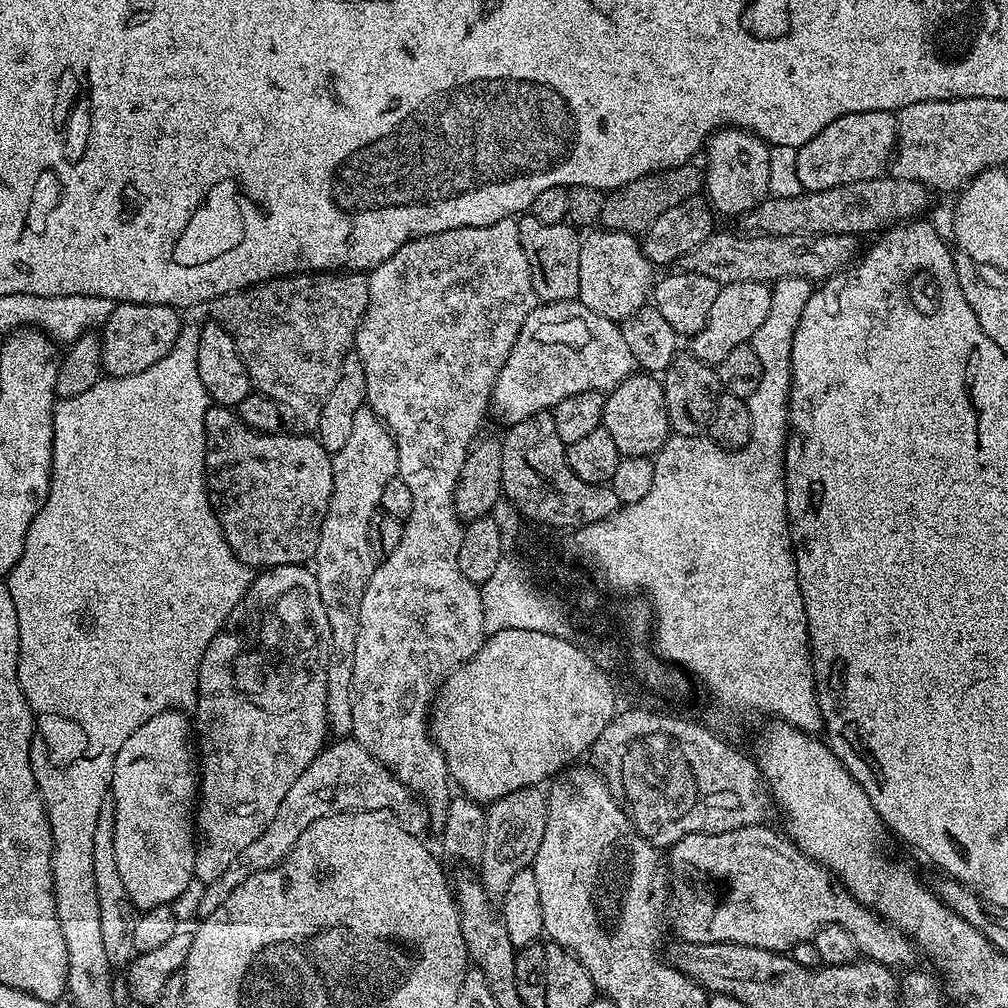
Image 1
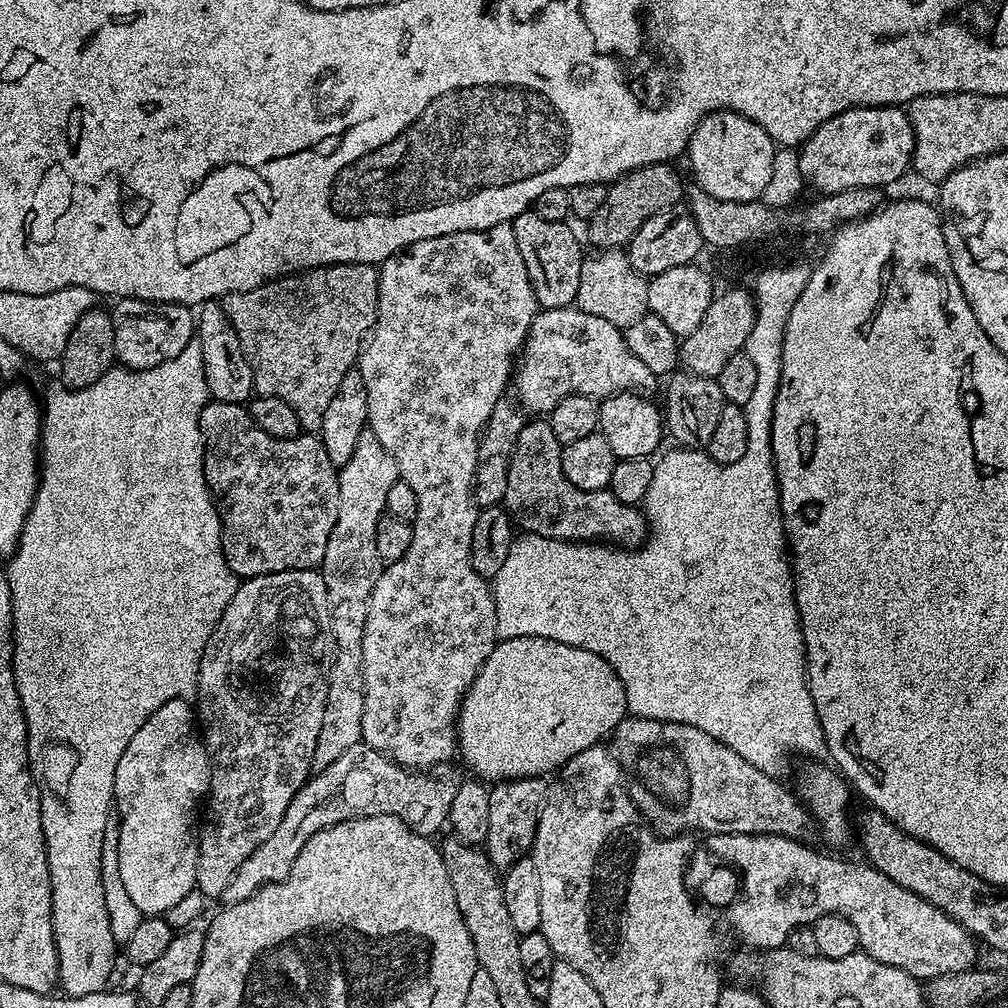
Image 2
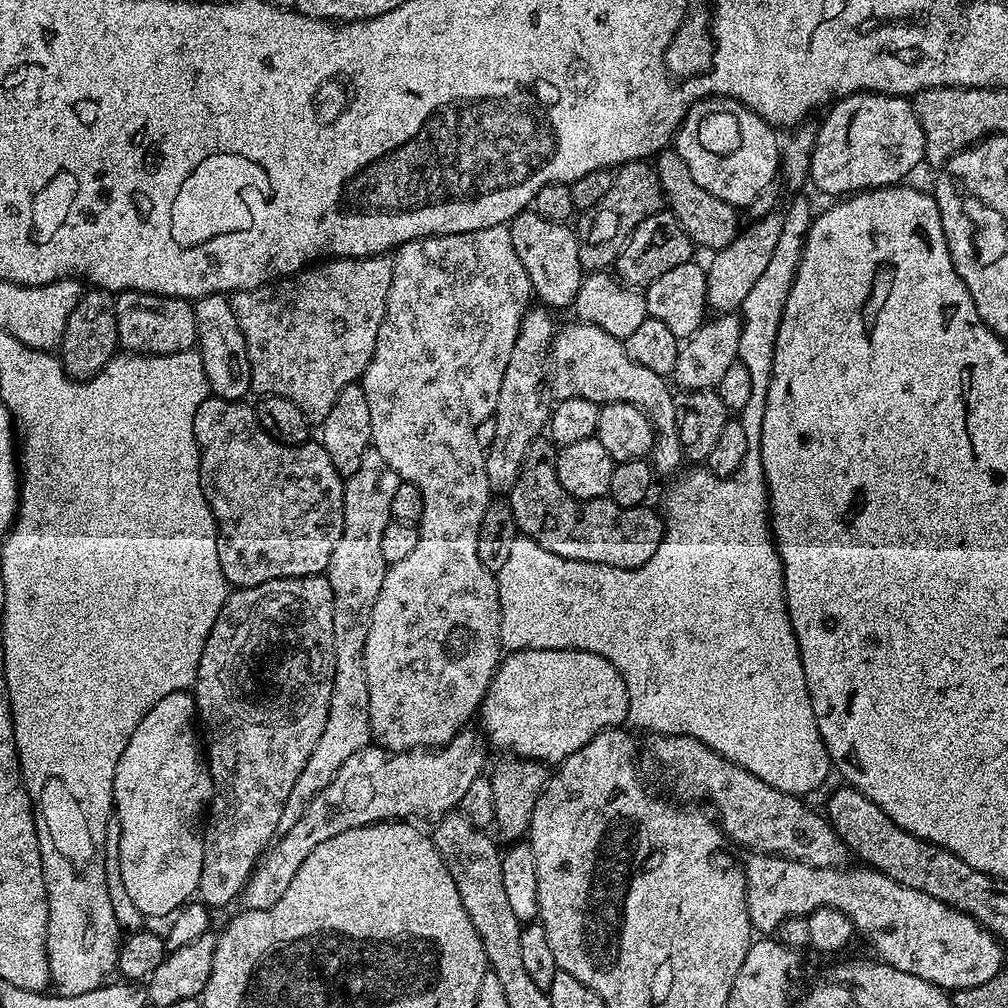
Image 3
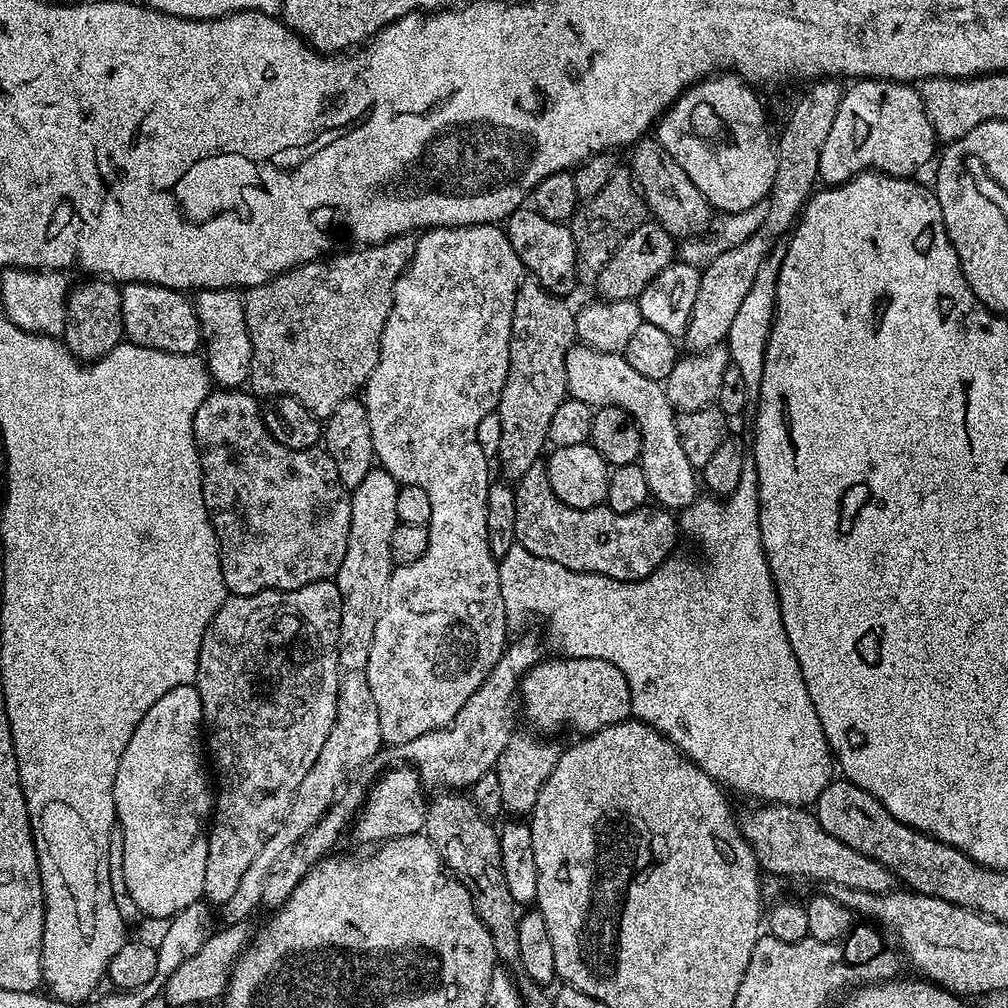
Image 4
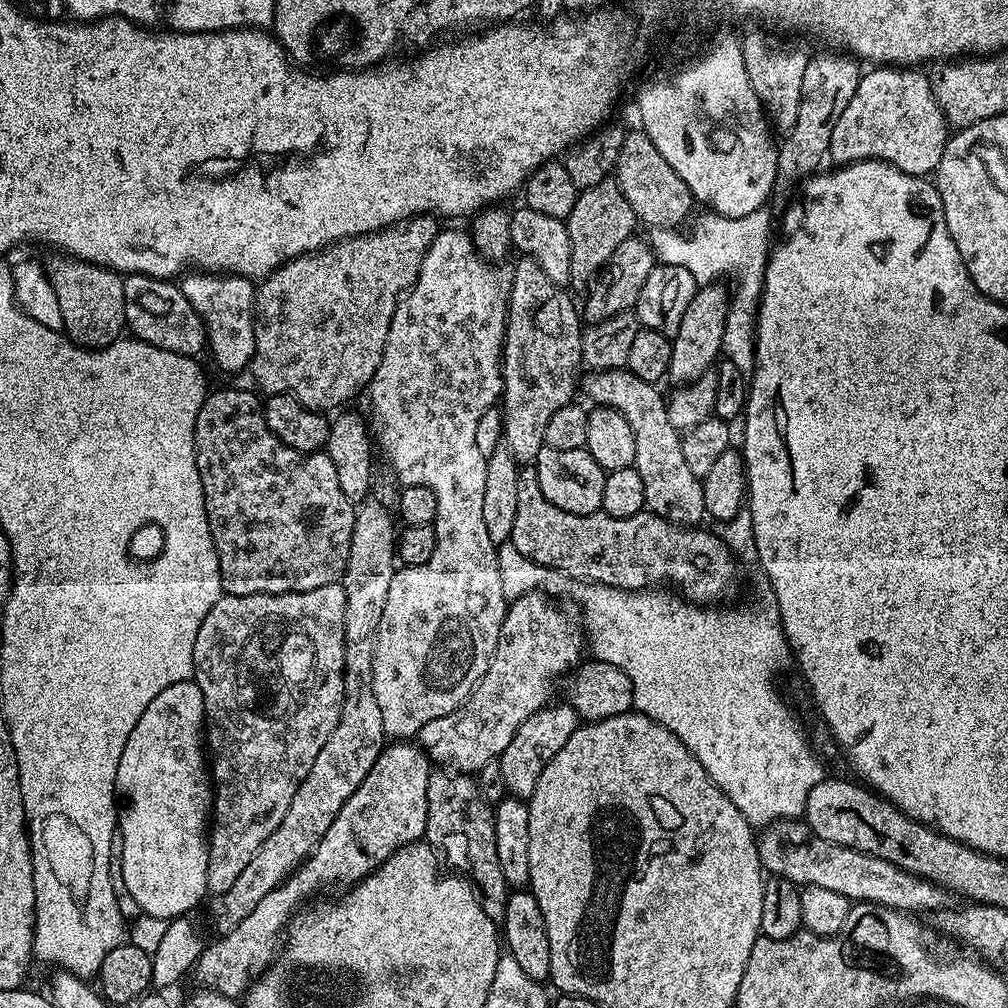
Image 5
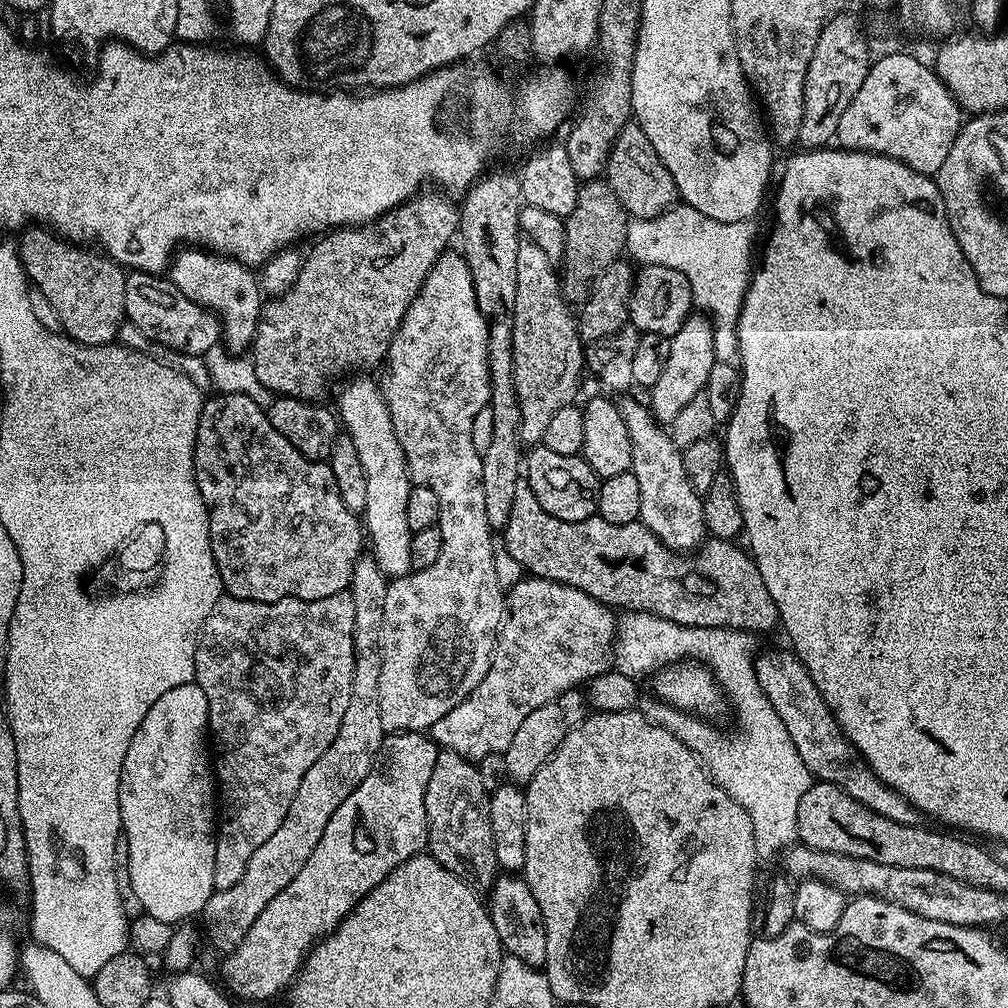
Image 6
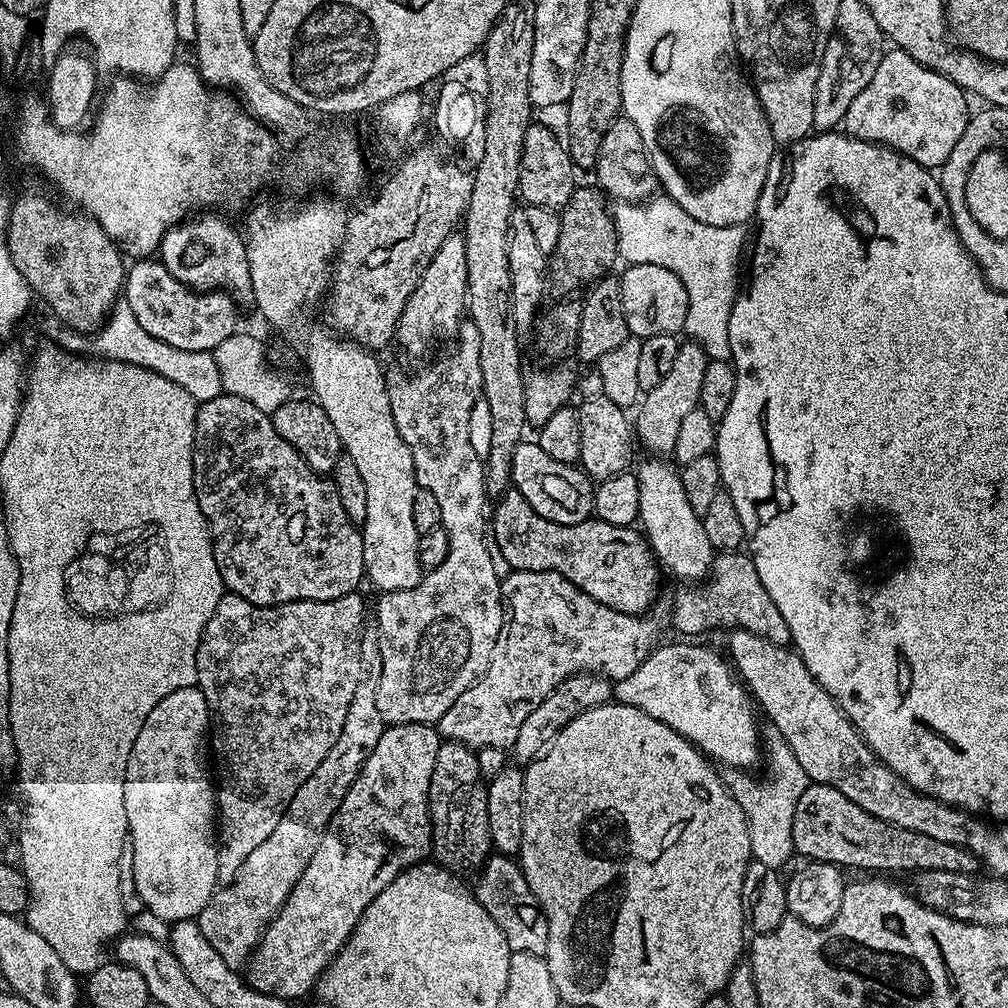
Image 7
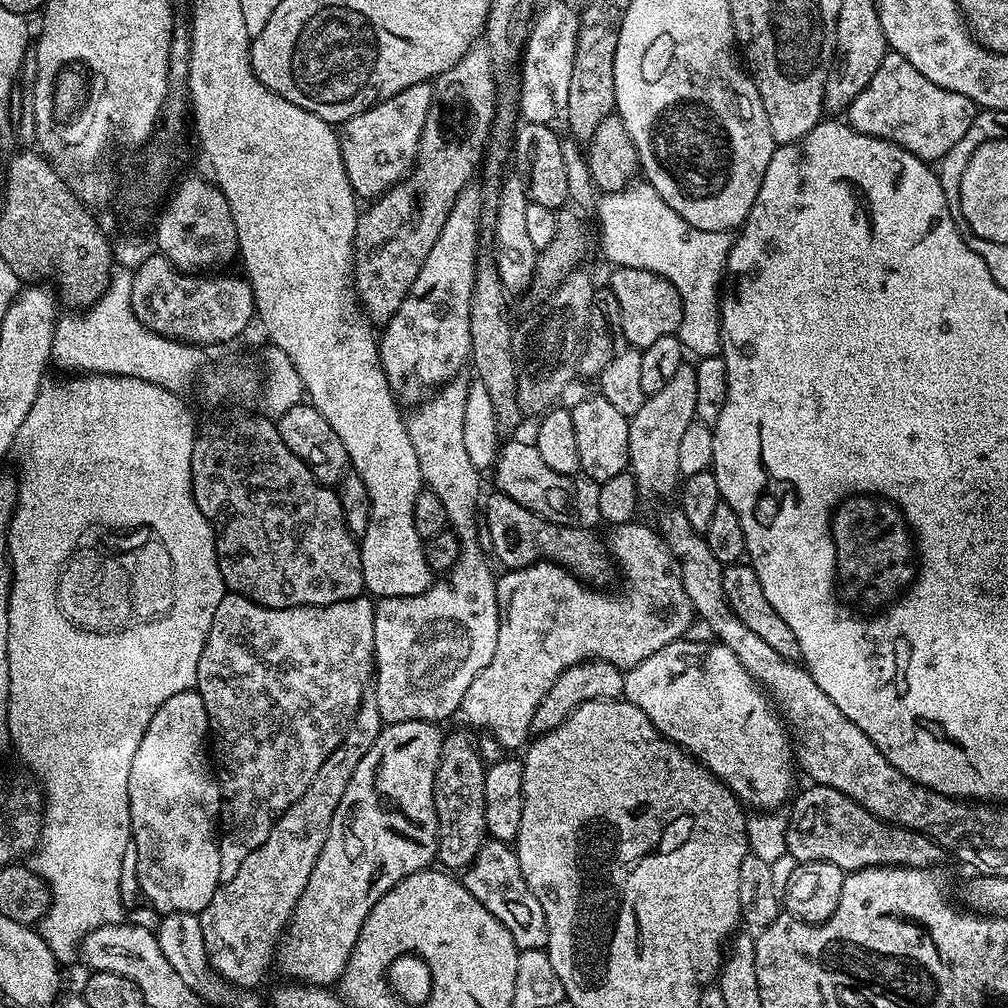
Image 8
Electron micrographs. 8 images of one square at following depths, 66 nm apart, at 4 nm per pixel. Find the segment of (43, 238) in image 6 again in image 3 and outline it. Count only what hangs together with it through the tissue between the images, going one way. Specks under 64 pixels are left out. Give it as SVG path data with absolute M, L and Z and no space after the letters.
M98 287L85 291L77 306L74 307L73 313L70 314L69 321L66 322L65 333L62 334L58 347L64 373L74 380L89 380L112 361L119 348L116 296Z

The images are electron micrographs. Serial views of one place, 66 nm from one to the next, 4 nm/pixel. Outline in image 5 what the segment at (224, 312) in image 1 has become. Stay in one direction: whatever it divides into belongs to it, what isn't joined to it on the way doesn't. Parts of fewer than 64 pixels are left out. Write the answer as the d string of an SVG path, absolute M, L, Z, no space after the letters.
M431 214L411 216L409 220L400 220L388 228L379 228L376 232L368 232L364 236L352 236L348 240L339 240L337 244L329 244L318 252L309 252L307 256L298 256L295 260L281 264L274 272L259 281L256 289L256 305L254 306L254 354L250 365L250 373L256 379L255 387L268 396L292 396L302 406L313 408L315 412L327 413L328 408L340 410L345 407L347 400L361 395L374 378L374 370L378 370L378 362L382 362L382 350L386 346L386 334L390 334L390 322L394 318L394 310L400 297L415 284L422 262L430 250L430 242L442 230L442 224Z

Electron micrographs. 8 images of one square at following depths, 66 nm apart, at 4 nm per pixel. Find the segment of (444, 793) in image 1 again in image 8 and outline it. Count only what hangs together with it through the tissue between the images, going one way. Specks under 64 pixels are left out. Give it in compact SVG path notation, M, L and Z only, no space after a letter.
M457 378L454 380L448 381L447 384L442 388L436 389L435 392L432 393L431 396L428 397L427 400L424 401L423 404L419 405L415 409L416 412L411 417L410 415L407 417L406 423L408 425L408 433L410 434L410 442L414 442L414 454L418 454L418 466L422 470L422 478L424 479L424 484L426 485L427 491L433 492L434 494L438 494L438 498L442 498L442 506L446 506L446 518L448 519L448 528L451 531L455 532L456 537L459 538L461 546L460 546L460 557L458 558L458 562L455 564L453 568L446 573L443 578L437 579L434 583L431 584L426 591L422 594L418 594L417 596L386 596L383 597L376 604L376 613L374 614L374 650L376 651L374 657L374 684L376 680L376 689L374 689L374 695L376 697L376 701L378 702L378 714L382 714L382 718L384 719L385 724L397 724L398 722L410 722L411 720L431 720L433 722L441 722L440 720L444 720L447 716L455 717L457 713L460 711L460 703L462 702L462 698L466 694L466 690L470 690L470 682L474 682L474 678L478 678L478 674L481 670L486 666L486 662L490 662L490 658L494 658L494 646L498 646L498 626L500 625L500 597L496 595L496 582L497 577L495 575L492 576L492 568L488 565L489 557L486 555L484 557L484 552L482 549L476 545L476 524L478 528L478 505L481 503L482 495L480 496L480 474L482 474L481 469L475 466L474 463L470 462L469 455L466 454L465 449L465 413L466 413L466 400L467 400L467 392L469 387L469 381L464 378Z

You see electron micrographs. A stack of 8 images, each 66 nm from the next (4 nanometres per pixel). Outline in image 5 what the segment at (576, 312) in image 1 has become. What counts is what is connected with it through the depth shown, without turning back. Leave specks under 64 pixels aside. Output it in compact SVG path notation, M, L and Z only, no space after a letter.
M615 368L609 372L596 372L589 371L588 377L583 377L582 380L582 392L585 392L593 401L593 405L601 408L613 408L618 410L618 414L622 414L622 418L626 418L626 422L630 422L630 430L634 430L634 467L638 470L639 476L642 477L642 487L646 489L646 502L644 503L647 511L653 512L656 516L661 516L664 520L667 520L670 524L678 524L681 526L696 526L705 519L706 513L704 511L704 495L702 494L702 480L701 477L696 476L690 470L690 466L686 466L686 457L682 455L682 446L680 445L681 433L677 432L674 426L670 426L670 414L668 413L668 402L665 393L660 393L661 390L657 385L646 382L642 378L638 378L632 372L629 372L623 368Z

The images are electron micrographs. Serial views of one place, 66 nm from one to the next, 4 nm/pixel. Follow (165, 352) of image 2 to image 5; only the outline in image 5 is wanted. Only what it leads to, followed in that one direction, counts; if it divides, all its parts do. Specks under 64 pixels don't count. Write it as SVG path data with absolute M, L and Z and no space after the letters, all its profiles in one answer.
M131 274L124 276L124 293L126 294L126 314L124 315L124 322L127 328L127 331L131 333L133 337L137 340L145 340L150 346L158 346L162 350L170 350L174 354L179 356L191 356L193 358L199 357L199 352L202 353L206 348L206 337L204 334L204 323L202 318L194 310L194 306L190 306L190 302L186 302L186 298L183 294L180 293L179 287L172 280L159 280L153 276L134 276Z

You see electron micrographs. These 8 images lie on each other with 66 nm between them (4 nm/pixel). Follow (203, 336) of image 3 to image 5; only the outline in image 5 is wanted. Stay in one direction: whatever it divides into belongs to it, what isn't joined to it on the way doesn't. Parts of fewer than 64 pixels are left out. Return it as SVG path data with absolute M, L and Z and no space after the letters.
M188 270L179 277L180 293L202 318L206 348L224 372L240 372L249 367L254 354L254 306L257 285L249 277Z

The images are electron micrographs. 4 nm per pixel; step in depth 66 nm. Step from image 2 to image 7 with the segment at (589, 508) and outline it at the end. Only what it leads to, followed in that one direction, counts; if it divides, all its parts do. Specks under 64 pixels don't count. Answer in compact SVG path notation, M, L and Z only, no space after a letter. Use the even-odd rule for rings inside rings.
M509 487L495 504L496 513L490 516L490 536L498 550L502 550L502 558L506 558L509 569L517 572L557 572L590 594L590 598L602 602L602 606L610 606L610 610L618 610L622 614L639 616L647 613L647 608L655 602L661 569L652 555L652 547L635 527L610 526L595 518L577 524L550 522L550 518L542 518L542 514L538 514L538 510L534 510L534 506L530 506L530 502L526 502L520 491L513 487ZM740 550L719 553L712 561L712 570L706 577L706 583L689 588L692 588L689 592L677 594L676 605L672 608L672 620L684 635L681 637L696 638L699 632L708 632L711 628L741 628L750 634L758 634L758 638L766 638L766 642L791 645L790 626L786 626L786 618L782 618L766 586L762 586L762 578L758 578L758 570L754 570L751 555Z

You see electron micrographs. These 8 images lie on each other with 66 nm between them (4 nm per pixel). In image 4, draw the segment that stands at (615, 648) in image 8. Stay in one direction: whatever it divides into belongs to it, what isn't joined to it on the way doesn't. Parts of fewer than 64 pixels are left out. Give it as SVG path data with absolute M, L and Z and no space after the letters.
M524 636L521 640L515 640L505 647L482 686L478 686L478 690L470 694L466 706L462 706L462 710L454 714L445 728L430 730L395 749L396 756L400 759L397 761L407 762L415 768L425 789L437 784L437 789L440 790L468 790L474 782L478 782L478 778L482 778L482 774L495 769L502 750L506 750L514 734L508 711L512 704L514 708L520 679L542 659L534 637Z

